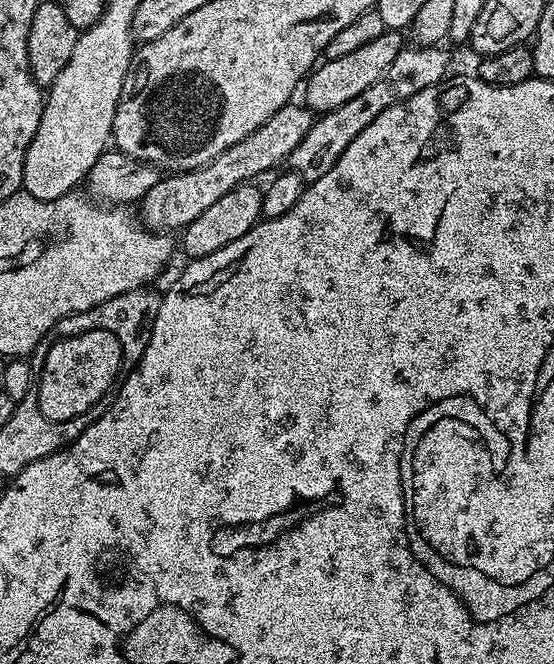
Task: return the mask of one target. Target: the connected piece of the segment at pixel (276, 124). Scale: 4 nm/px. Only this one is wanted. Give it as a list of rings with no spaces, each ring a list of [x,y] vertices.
[[[289,102],[282,106],[282,110],[270,114],[270,118],[266,118],[266,122],[258,126],[258,130],[254,130],[254,134],[242,138],[242,142],[234,142],[230,150],[218,154],[214,162],[190,172],[165,175],[154,182],[154,186],[150,186],[150,190],[146,190],[146,194],[138,201],[140,223],[161,234],[171,233],[171,228],[182,230],[187,224],[194,222],[198,214],[203,214],[213,202],[218,202],[222,194],[230,194],[230,190],[234,190],[239,184],[255,181],[255,176],[260,176],[263,172],[271,173],[279,169],[287,161],[294,146],[298,146],[298,142],[302,142],[302,138],[310,134],[313,119],[314,113],[304,107],[303,103]]]

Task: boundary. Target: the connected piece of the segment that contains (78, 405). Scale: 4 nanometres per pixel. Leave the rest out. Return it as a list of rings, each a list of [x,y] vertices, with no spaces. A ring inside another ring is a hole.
[[[90,332],[86,336],[58,344],[46,364],[46,374],[37,379],[34,395],[42,416],[52,422],[81,419],[101,399],[107,397],[106,386],[118,366],[118,344],[106,332]]]

